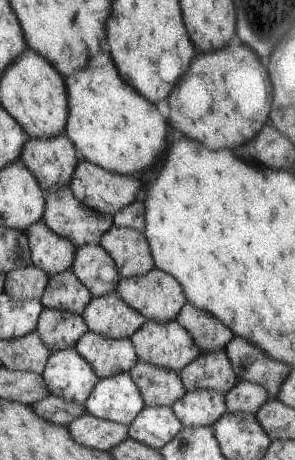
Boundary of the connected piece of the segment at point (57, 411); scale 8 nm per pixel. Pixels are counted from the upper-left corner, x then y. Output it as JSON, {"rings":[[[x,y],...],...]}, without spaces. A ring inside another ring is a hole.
{"rings":[[[51,394],[43,396],[30,406],[37,417],[62,426],[66,426],[71,420],[77,419],[85,412],[83,405],[68,402],[66,399]]]}

